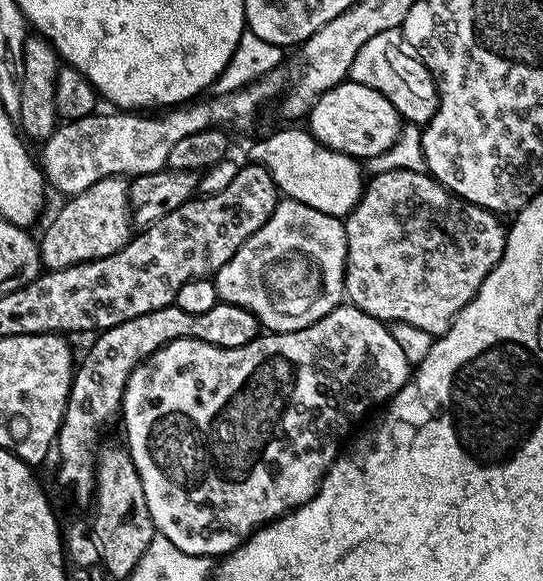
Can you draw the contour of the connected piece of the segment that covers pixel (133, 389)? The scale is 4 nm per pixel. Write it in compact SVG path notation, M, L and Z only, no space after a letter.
M351 303L337 305L310 327L289 333L269 332L242 347L227 349L187 337L174 339L166 347L154 351L145 361L140 362L138 367L134 367L126 383L122 418L124 417L124 433L128 436L126 448L134 459L134 467L138 467L142 491L146 491L146 507L150 507L157 534L170 539L174 547L190 555L220 559L232 553L261 525L275 521L277 517L283 517L285 513L291 513L293 509L305 505L319 491L320 481L340 456L345 444L343 441L347 439L352 424L362 420L375 405L383 406L391 402L394 394L408 381L409 376L408 360L398 348L391 328L385 322L366 315Z

